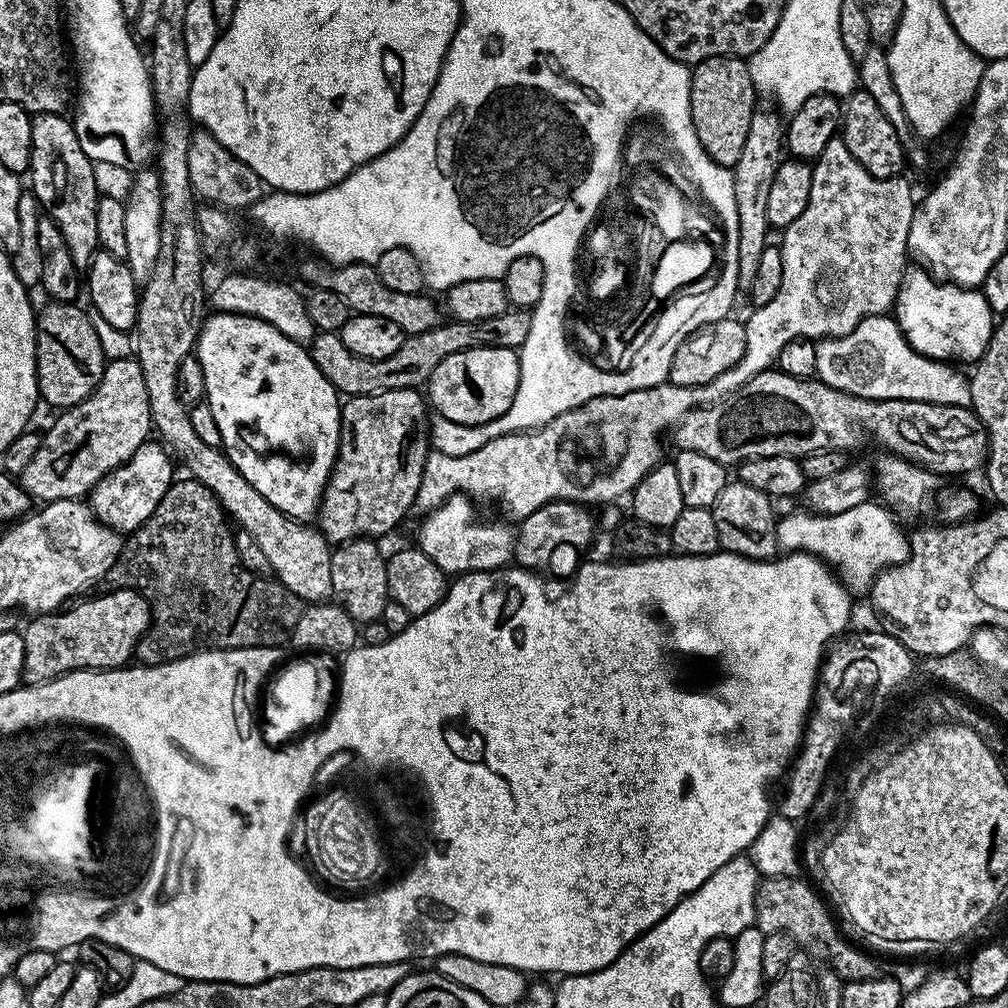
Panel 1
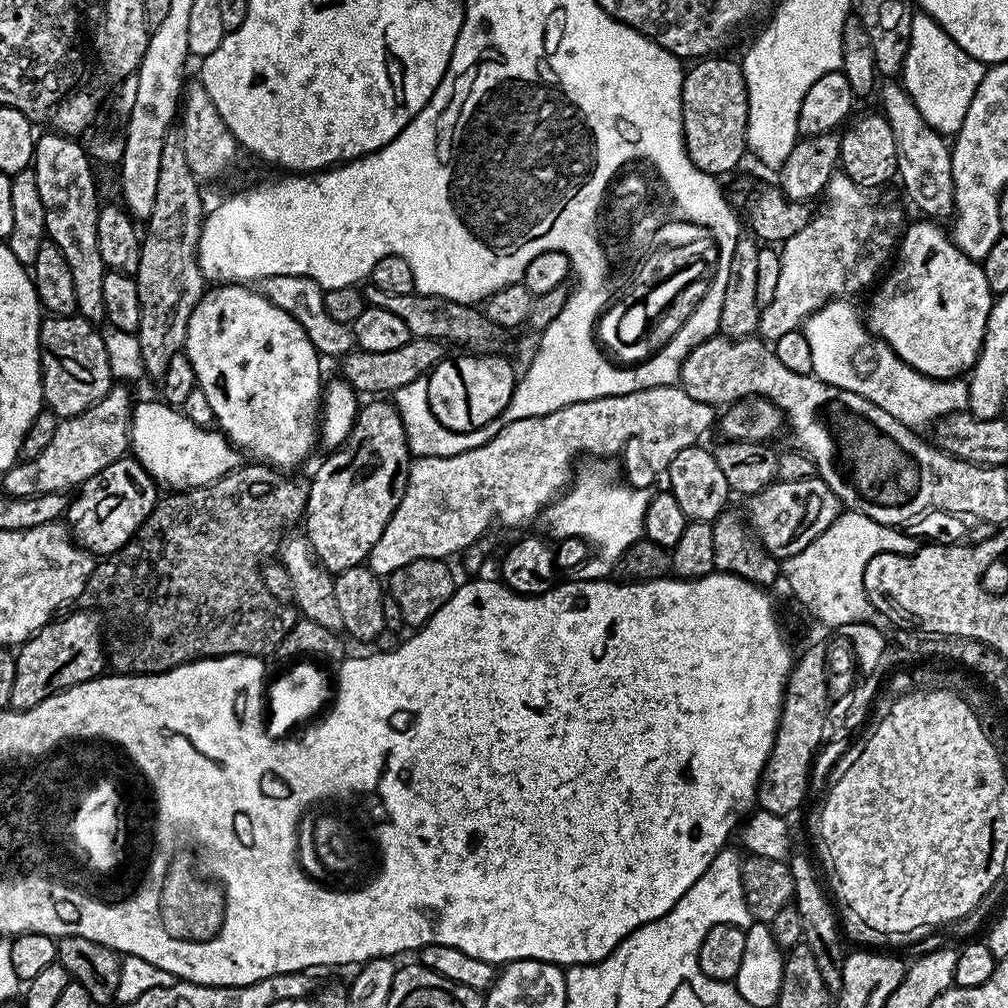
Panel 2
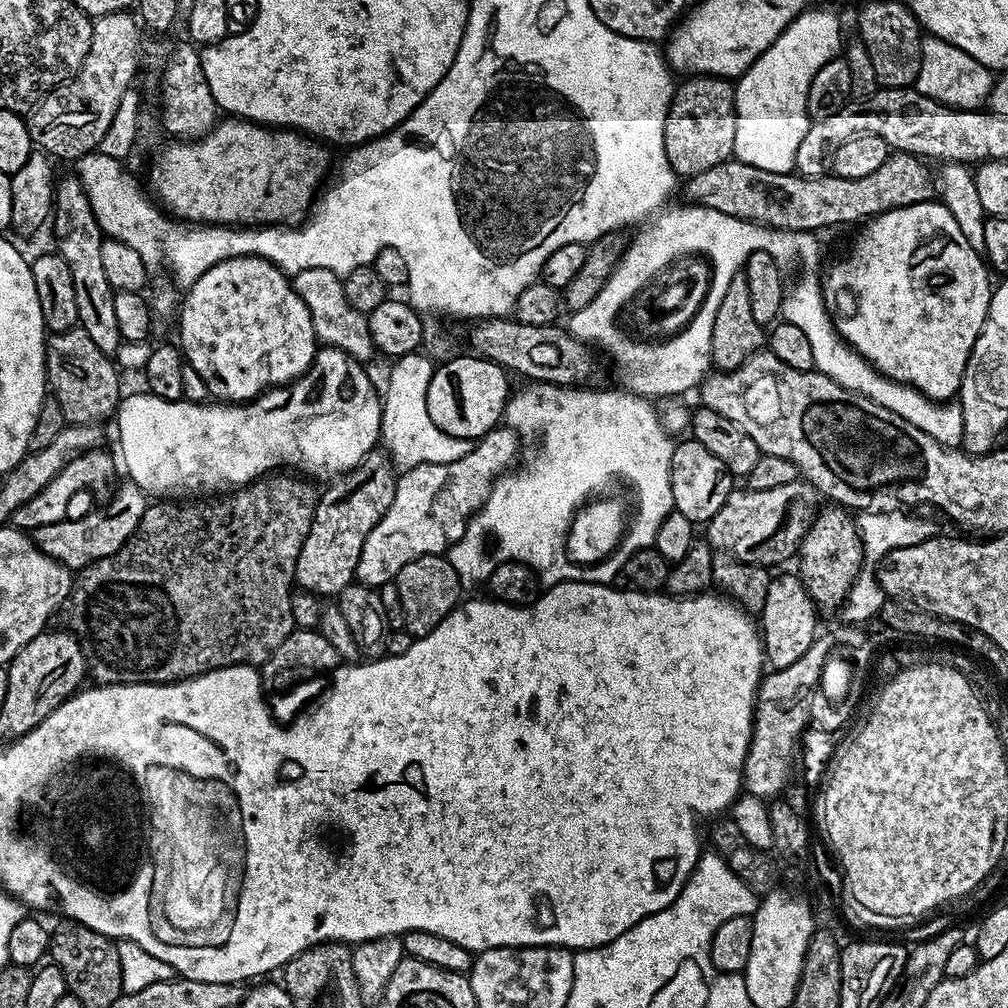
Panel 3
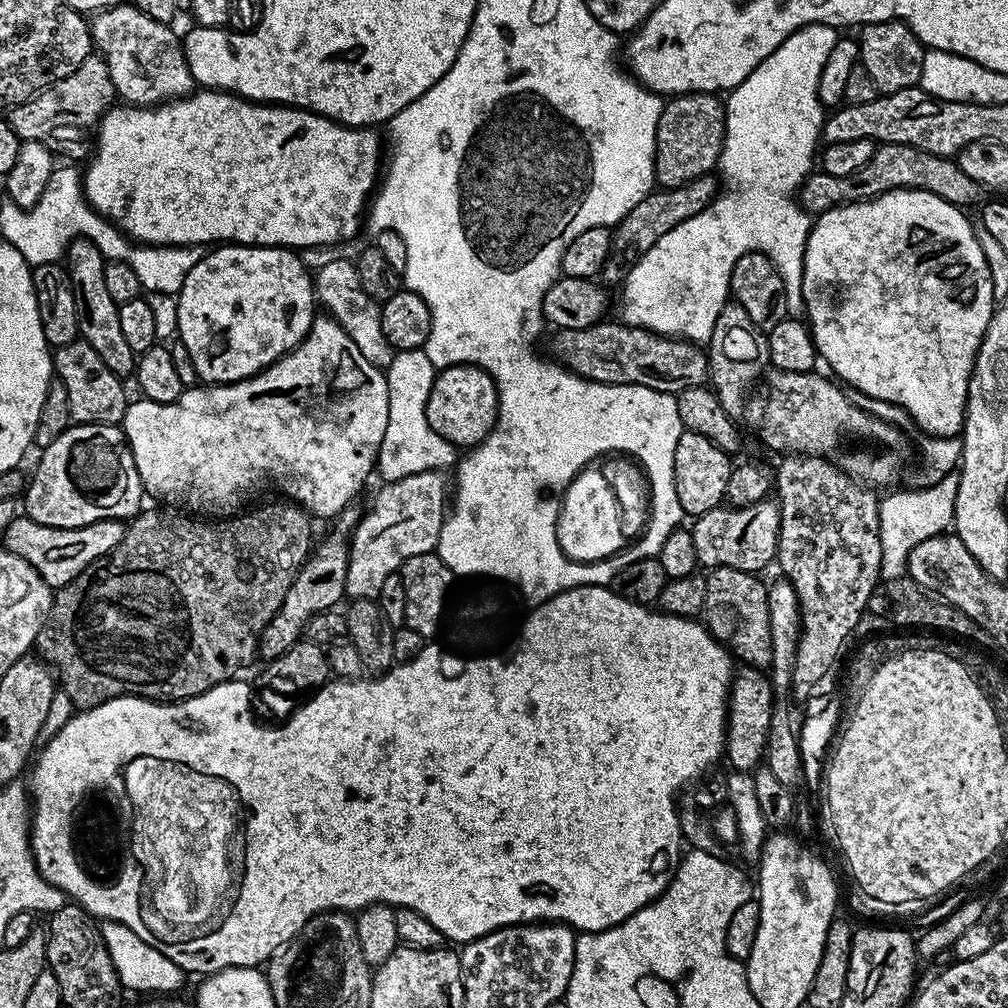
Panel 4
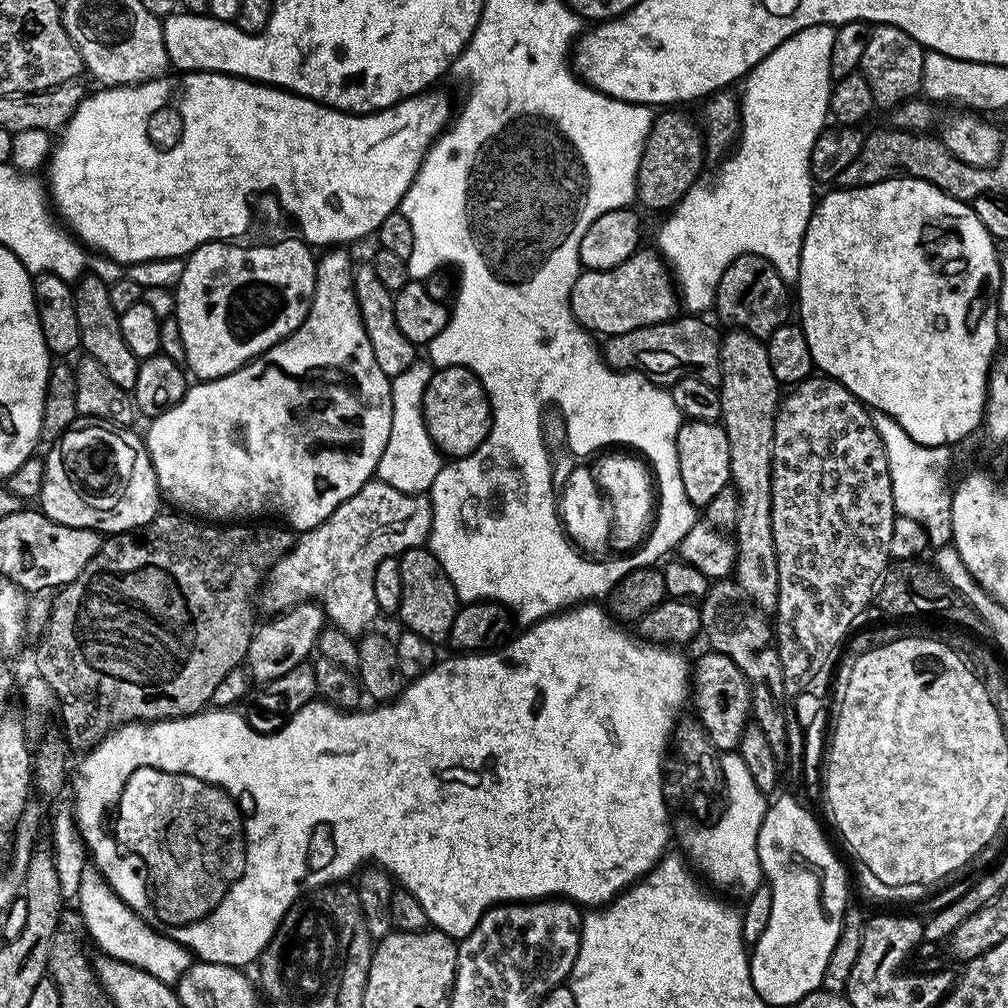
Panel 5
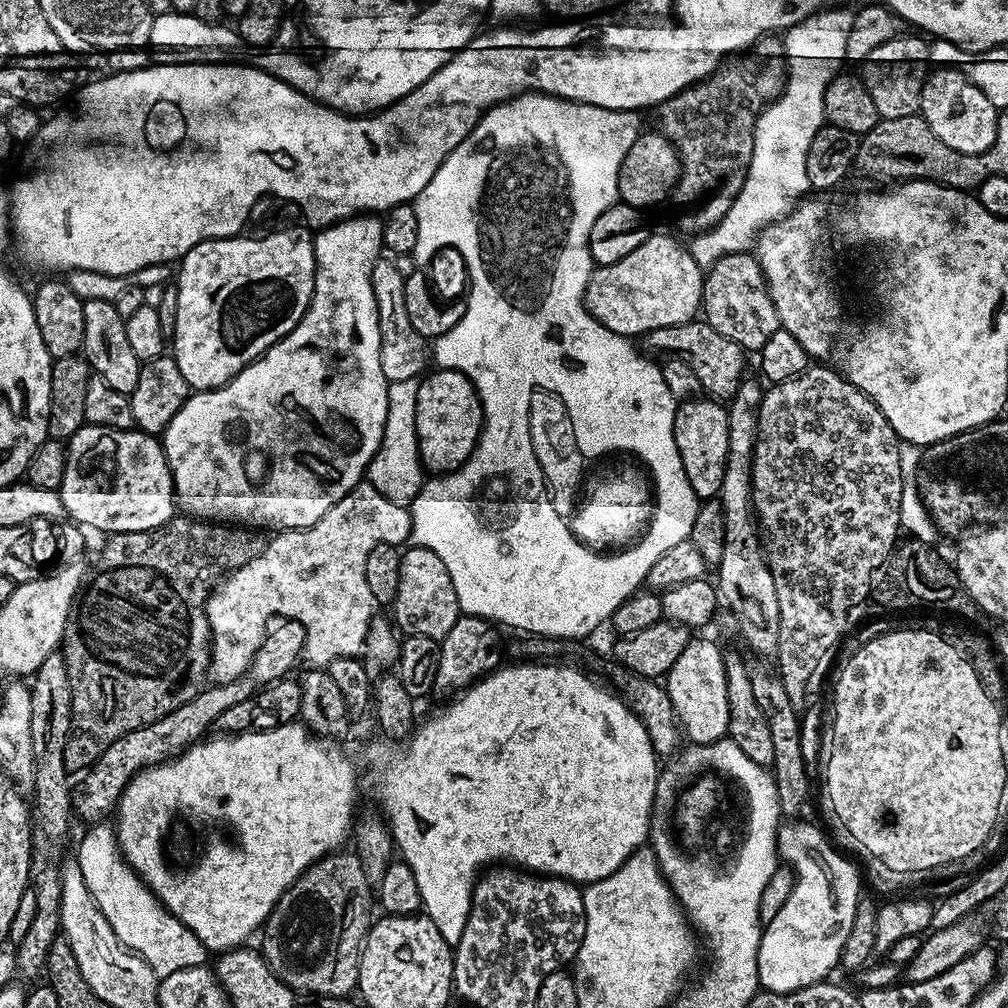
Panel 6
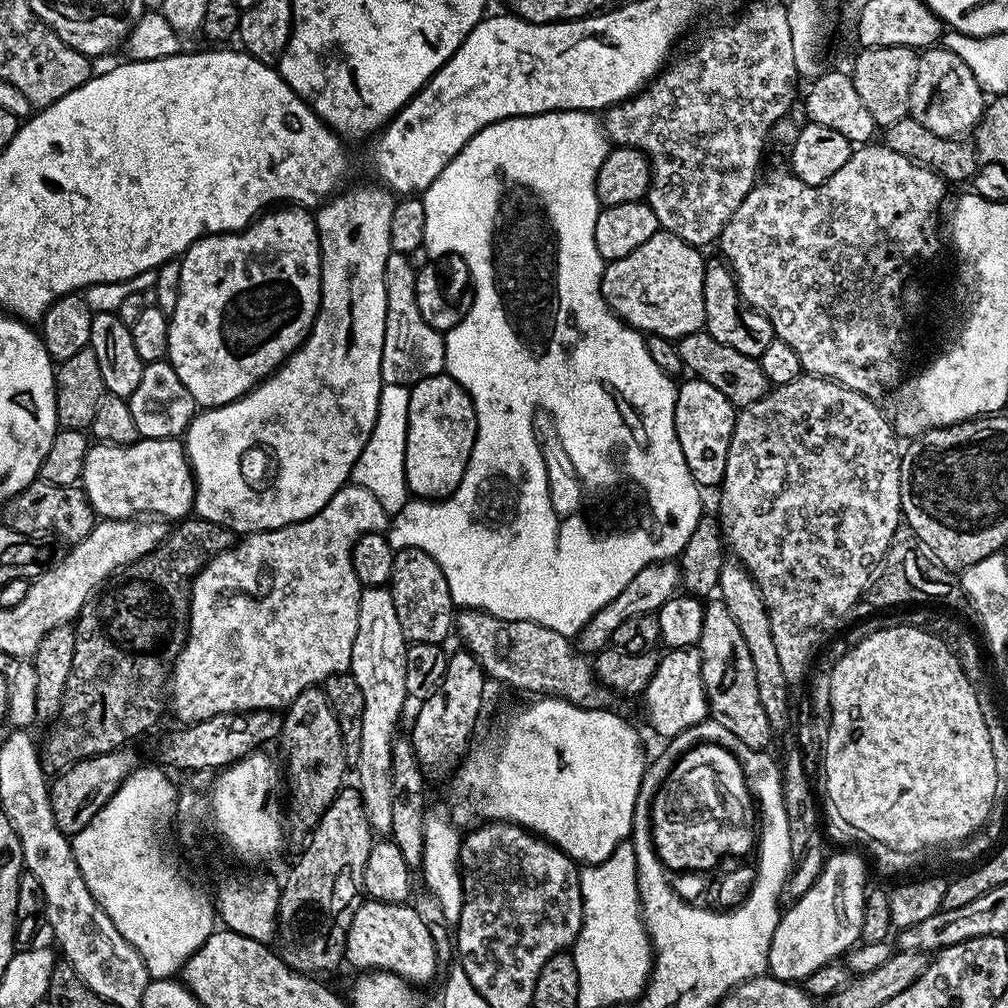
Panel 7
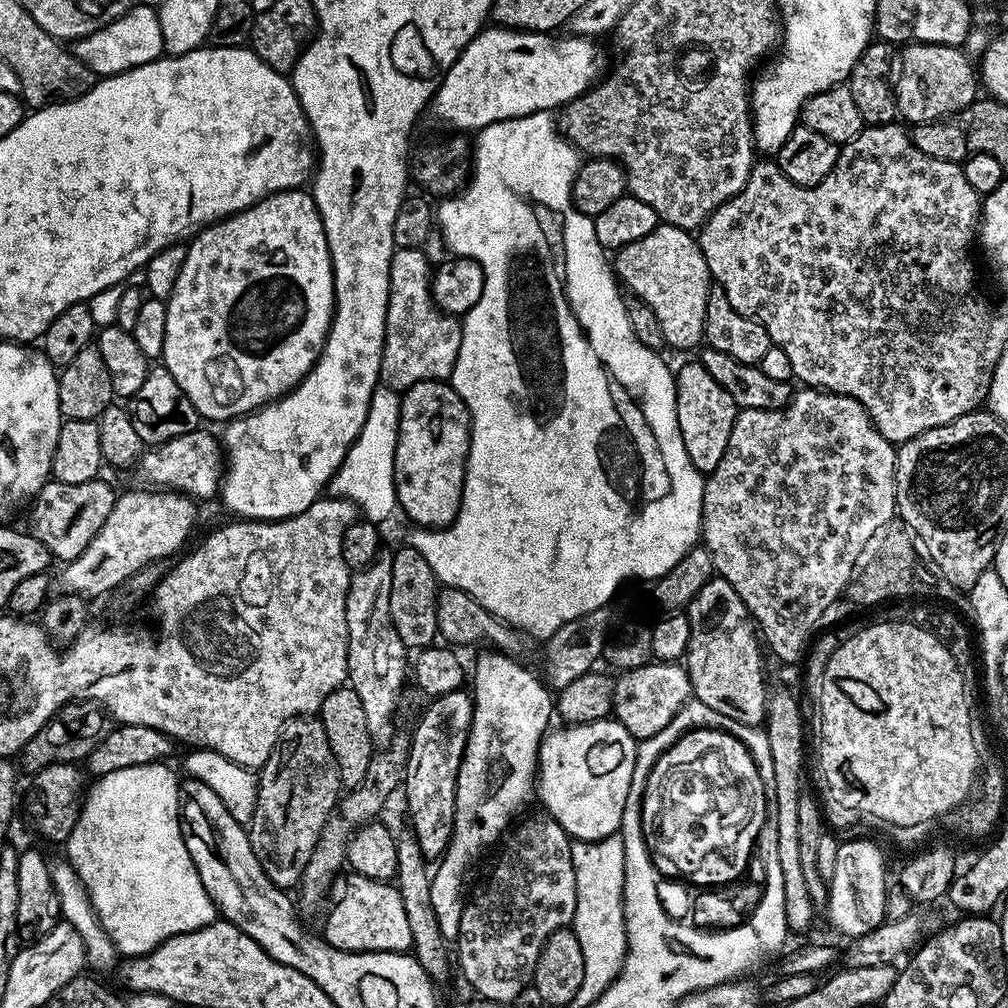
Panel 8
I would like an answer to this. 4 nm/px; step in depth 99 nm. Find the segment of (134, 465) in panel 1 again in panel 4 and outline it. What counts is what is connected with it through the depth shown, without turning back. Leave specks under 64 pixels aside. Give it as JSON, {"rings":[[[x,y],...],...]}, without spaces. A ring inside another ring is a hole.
{"rings":[[[17,514],[2,533],[2,544],[9,552],[18,554],[18,558],[26,558],[26,562],[30,562],[30,566],[34,566],[40,577],[55,590],[76,580],[78,574],[82,574],[82,570],[98,557],[110,554],[110,550],[122,542],[125,527],[122,520],[103,520],[81,528],[55,528],[42,526],[29,516]]]}

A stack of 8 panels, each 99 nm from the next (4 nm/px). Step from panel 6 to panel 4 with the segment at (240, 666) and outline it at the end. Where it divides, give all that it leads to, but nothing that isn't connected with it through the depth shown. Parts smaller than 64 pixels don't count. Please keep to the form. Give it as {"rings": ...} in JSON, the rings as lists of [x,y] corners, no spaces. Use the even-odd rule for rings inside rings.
{"rings":[[[423,472],[381,483],[372,509],[361,515],[350,533],[348,544],[348,569],[346,570],[346,593],[358,600],[376,600],[382,585],[390,574],[399,572],[400,567],[414,554],[436,551],[438,534],[444,525],[446,501],[450,496],[450,484],[444,481],[445,473]]]}

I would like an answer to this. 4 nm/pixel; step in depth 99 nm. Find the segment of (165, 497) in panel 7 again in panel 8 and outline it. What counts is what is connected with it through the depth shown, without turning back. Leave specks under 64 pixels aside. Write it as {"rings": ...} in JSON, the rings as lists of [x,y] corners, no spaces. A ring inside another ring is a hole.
{"rings":[[[205,430],[170,438],[164,444],[149,447],[138,461],[140,476],[145,485],[159,486],[164,490],[183,492],[197,501],[208,500],[219,493],[226,471],[226,453],[221,441]]]}

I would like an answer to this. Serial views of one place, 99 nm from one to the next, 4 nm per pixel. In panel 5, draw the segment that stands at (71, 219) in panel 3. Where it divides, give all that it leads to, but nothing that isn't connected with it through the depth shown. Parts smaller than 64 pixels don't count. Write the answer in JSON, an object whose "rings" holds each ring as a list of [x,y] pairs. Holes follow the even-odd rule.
{"rings":[[[89,274],[76,281],[74,285],[74,310],[78,310],[78,334],[80,335],[80,348],[102,370],[106,375],[122,386],[122,390],[131,392],[134,382],[138,382],[138,366],[140,360],[130,351],[130,346],[122,339],[122,326],[120,325],[120,314],[114,310],[110,303],[110,290],[108,285]]]}

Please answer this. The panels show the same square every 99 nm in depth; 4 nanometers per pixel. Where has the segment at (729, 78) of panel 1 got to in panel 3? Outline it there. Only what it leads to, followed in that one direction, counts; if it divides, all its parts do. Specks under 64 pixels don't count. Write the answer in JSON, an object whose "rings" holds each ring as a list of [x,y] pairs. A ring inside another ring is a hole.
{"rings":[[[692,74],[685,80],[685,84],[675,85],[664,123],[664,153],[668,165],[680,178],[723,164],[733,155],[736,140],[738,144],[738,105],[733,81],[703,74]]]}

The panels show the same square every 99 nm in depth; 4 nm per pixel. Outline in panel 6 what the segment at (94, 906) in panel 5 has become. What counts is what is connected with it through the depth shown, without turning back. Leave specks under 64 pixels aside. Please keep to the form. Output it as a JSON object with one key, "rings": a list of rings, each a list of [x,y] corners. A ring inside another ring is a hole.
{"rings":[[[97,822],[87,831],[80,840],[80,849],[74,852],[74,858],[80,863],[82,878],[86,878],[86,890],[90,890],[98,910],[102,910],[106,922],[110,922],[110,930],[114,930],[116,937],[131,952],[141,956],[156,971],[157,977],[203,965],[204,943],[181,920],[166,911],[151,888],[125,861],[113,825]]]}

